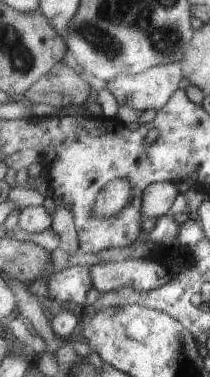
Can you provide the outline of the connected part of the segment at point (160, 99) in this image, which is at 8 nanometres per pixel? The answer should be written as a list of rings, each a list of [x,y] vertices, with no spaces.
[[[181,62],[151,67],[136,75],[119,75],[106,88],[119,105],[126,104],[139,112],[163,109],[179,88],[184,77]]]

